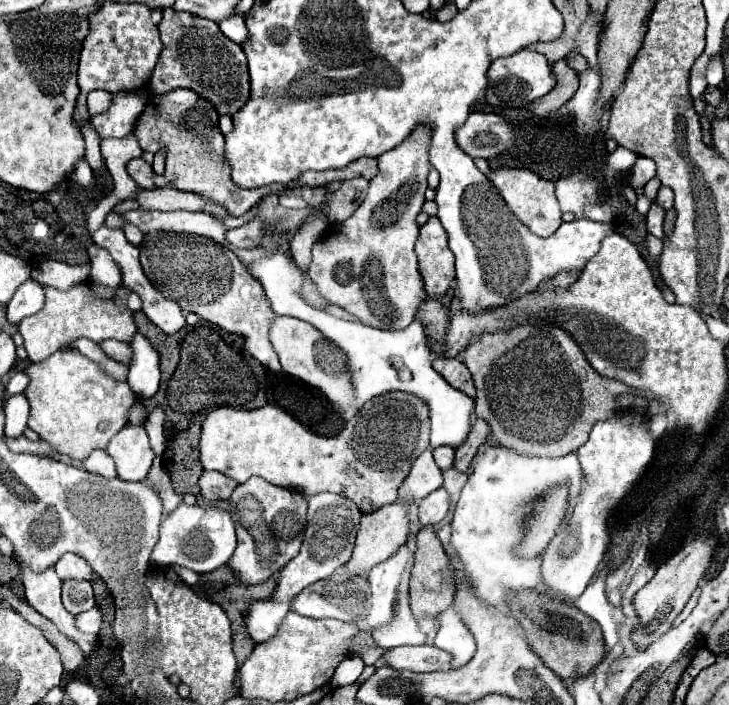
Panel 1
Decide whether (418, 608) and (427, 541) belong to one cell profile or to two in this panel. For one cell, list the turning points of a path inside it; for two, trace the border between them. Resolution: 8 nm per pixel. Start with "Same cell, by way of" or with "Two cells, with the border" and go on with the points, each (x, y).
Same cell, by way of (417, 585)

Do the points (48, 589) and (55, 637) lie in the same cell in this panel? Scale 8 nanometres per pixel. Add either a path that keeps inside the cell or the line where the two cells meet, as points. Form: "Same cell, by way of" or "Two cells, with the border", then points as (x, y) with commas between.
Two cells, with the border (28, 603), (38, 613), (52, 621), (68, 639), (76, 643), (85, 653), (85, 656)

